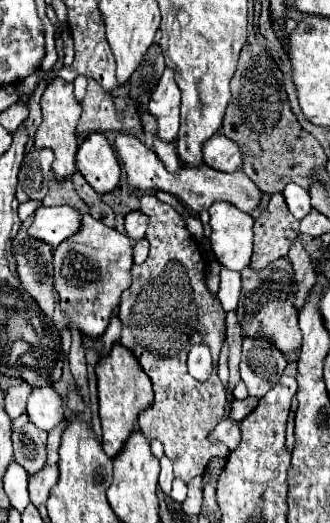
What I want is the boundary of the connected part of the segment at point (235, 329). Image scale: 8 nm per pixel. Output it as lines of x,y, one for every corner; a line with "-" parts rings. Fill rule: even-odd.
235,311
227,313
225,323
227,323
227,341
229,341
229,383
227,383
227,389
231,393
233,387
241,381
241,377
239,377
239,355
241,355
241,343
245,339
245,335
241,331
241,325
239,325

